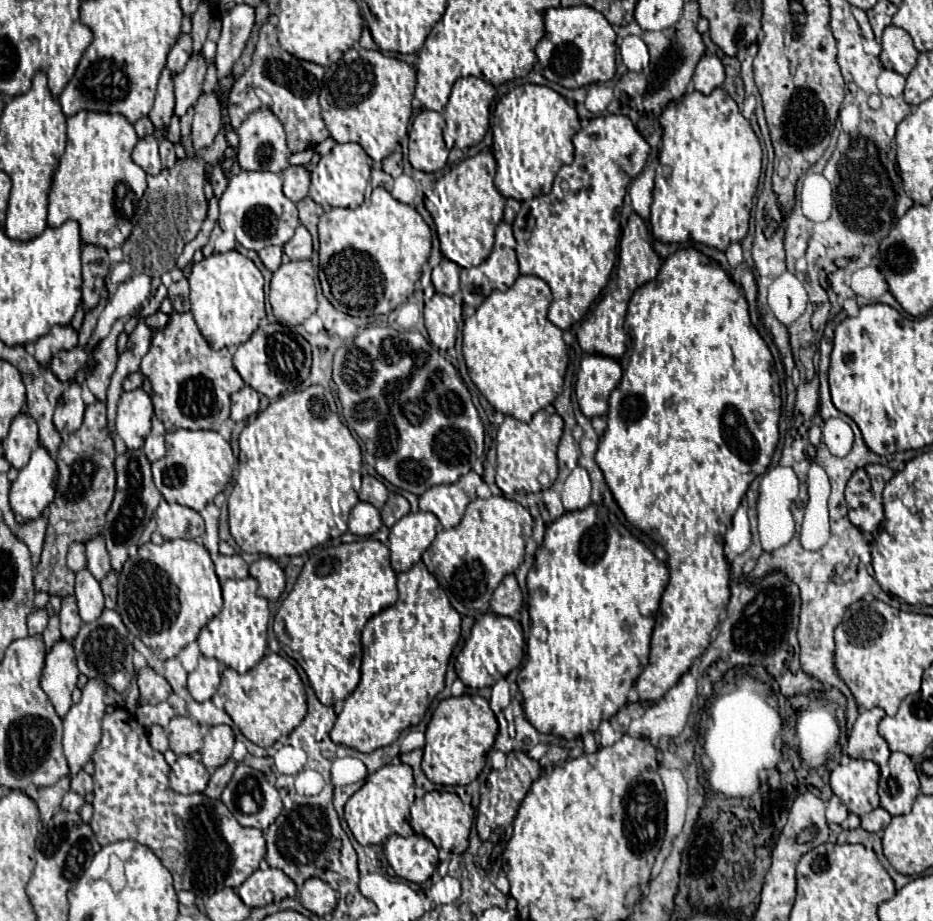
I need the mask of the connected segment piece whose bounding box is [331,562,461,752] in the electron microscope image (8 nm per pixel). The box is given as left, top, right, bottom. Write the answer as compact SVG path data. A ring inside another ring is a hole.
M423 562L415 564L411 570L397 574L399 600L381 610L377 616L369 618L361 634L363 644L363 662L361 662L361 680L355 692L345 700L341 714L335 720L331 730L331 740L339 746L349 746L359 752L373 752L377 748L393 744L405 728L417 726L425 716L433 698L445 686L445 670L453 654L455 644L461 636L461 616L453 610L447 594L441 590L437 580L429 574Z

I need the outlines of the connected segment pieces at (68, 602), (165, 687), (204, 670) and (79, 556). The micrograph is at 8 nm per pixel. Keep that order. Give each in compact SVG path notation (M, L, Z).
M67 596L63 600L61 612L59 612L59 620L61 620L61 634L65 640L73 640L81 628L81 618L77 614L77 602L73 596Z
M145 666L145 668L139 670L137 686L139 686L141 698L147 704L159 704L159 702L163 702L171 694L169 682L163 676L159 676L155 670L151 670L149 666Z
M199 658L199 666L189 674L189 692L197 702L211 700L221 682L219 662L215 658Z
M71 544L67 554L67 566L73 572L79 572L85 568L85 546L83 544Z

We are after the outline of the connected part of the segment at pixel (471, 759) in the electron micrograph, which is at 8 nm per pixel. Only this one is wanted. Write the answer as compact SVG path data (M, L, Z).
M463 694L459 698L445 698L439 702L425 738L425 754L423 754L423 772L435 784L469 784L473 782L487 760L487 754L495 742L499 724L489 708L489 702L481 696Z

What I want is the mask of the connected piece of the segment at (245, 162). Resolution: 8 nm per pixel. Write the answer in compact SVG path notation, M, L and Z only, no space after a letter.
M271 110L253 112L237 128L237 134L241 138L237 162L243 170L269 170L279 174L289 168L285 130Z

